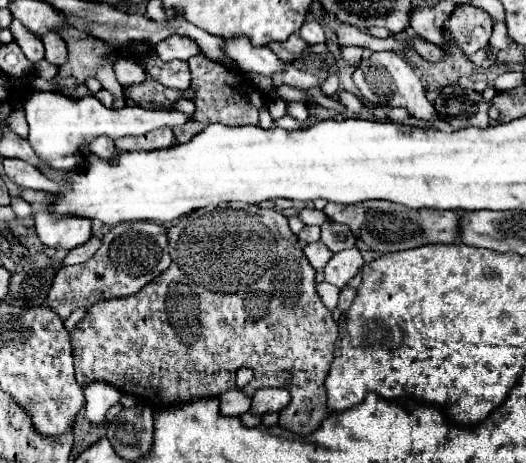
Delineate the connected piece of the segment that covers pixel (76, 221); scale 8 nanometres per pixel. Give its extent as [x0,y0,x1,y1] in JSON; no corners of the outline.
[33,206,91,250]

